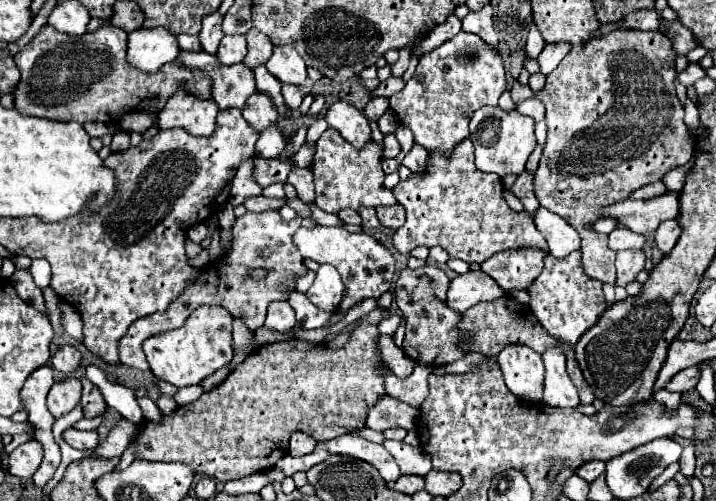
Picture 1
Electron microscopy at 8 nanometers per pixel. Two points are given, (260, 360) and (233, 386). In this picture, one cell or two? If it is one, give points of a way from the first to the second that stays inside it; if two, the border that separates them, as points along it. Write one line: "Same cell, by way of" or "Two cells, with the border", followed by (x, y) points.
Same cell, by way of (249, 377)

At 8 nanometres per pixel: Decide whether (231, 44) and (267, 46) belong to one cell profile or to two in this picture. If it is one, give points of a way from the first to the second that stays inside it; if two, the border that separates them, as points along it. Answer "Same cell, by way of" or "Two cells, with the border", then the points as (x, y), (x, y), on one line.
Two cells, with the border (243, 62), (243, 59), (247, 56), (248, 52), (245, 34)

